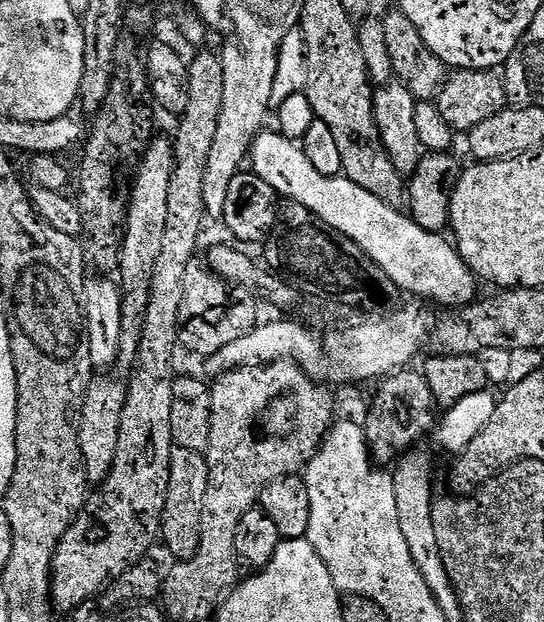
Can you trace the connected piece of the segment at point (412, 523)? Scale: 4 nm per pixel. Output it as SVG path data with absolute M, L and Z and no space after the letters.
M421 447L406 452L396 464L397 471L392 472L394 492L397 500L398 521L401 524L401 533L409 543L410 552L419 572L427 582L447 582L444 563L441 561L440 550L437 549L436 534L432 525L432 505L435 500L433 493L433 461L430 455L421 450Z

